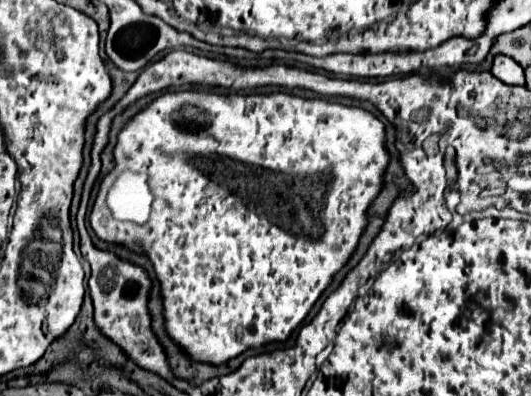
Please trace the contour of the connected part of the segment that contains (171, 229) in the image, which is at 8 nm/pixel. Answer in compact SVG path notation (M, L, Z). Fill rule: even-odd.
M211 89L164 92L125 123L117 137L113 157L115 167L101 179L89 223L97 237L105 243L123 245L125 249L141 253L151 261L161 287L165 333L191 361L209 363L215 367L245 353L247 349L259 349L267 343L285 343L293 329L305 321L321 293L331 285L333 277L347 265L353 251L357 249L359 239L367 229L367 211L383 189L383 175L389 165L389 153L385 149L385 125L373 113L325 98L307 99L283 91L267 95L225 94Z

